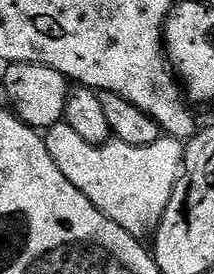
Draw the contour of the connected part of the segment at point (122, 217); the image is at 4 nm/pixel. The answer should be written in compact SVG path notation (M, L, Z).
M61 121L47 128L44 144L50 157L54 157L54 165L62 169L62 177L66 177L66 181L70 181L70 185L74 185L74 189L85 195L103 215L110 217L114 225L122 225L126 233L137 237L151 236L155 232L166 213L166 205L170 205L170 197L180 182L180 173L184 169L185 144L171 137L162 137L154 141L154 145L146 147L135 147L119 141L109 141L95 147L82 141L82 137L78 137L78 133L74 133L68 123Z

